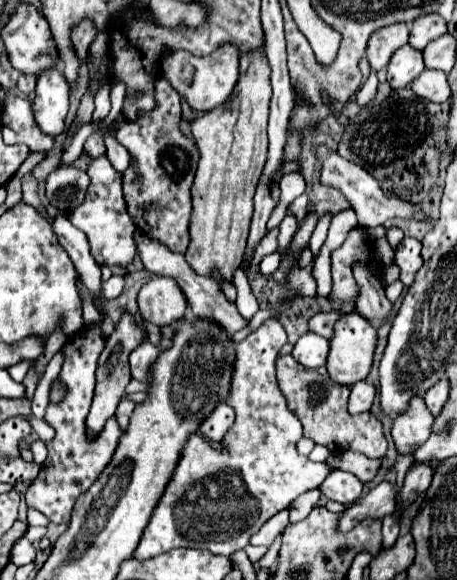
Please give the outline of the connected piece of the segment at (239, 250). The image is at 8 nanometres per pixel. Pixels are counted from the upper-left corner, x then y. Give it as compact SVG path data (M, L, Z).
M263 49L243 53L239 81L229 101L207 111L189 125L201 159L191 189L191 245L185 257L191 269L199 275L209 275L211 269L217 267L227 279L231 279L243 259L253 215L253 195L267 161L267 113L271 99L269 75L271 69Z

